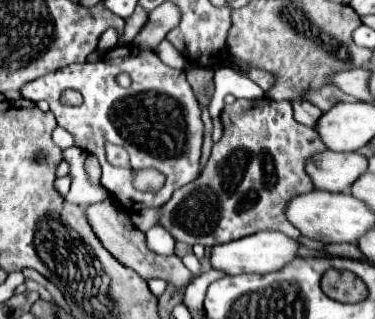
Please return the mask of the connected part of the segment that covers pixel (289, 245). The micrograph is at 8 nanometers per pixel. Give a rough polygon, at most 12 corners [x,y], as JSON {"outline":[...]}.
{"outline":[[281,231],[213,247],[213,269],[273,273],[299,257]]}

